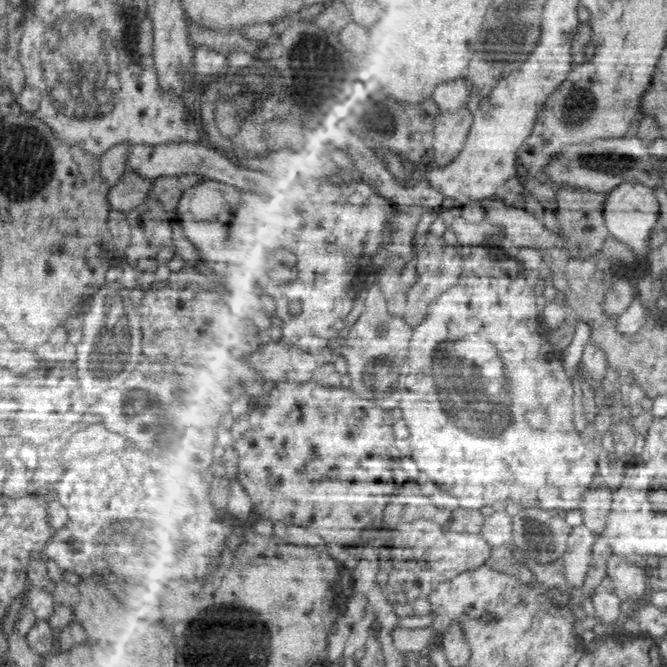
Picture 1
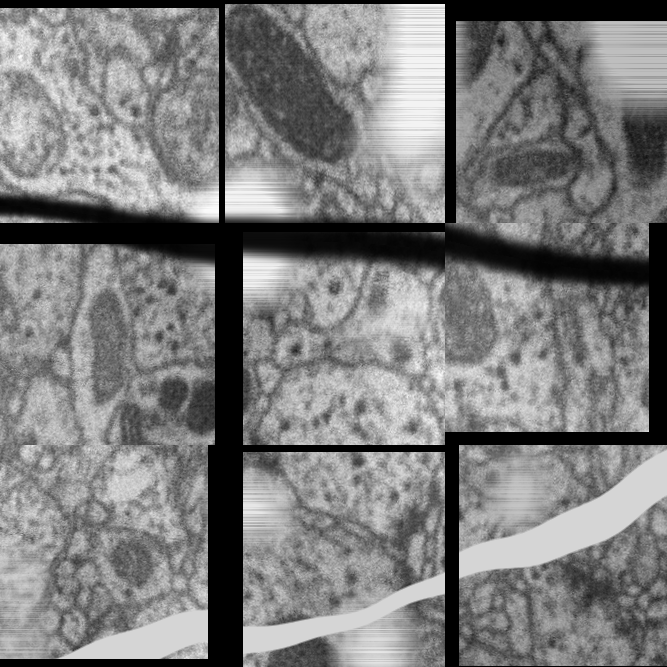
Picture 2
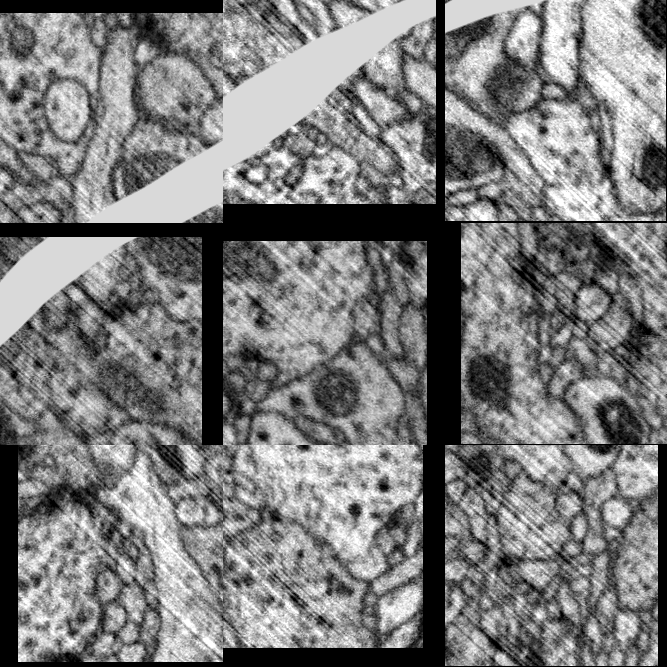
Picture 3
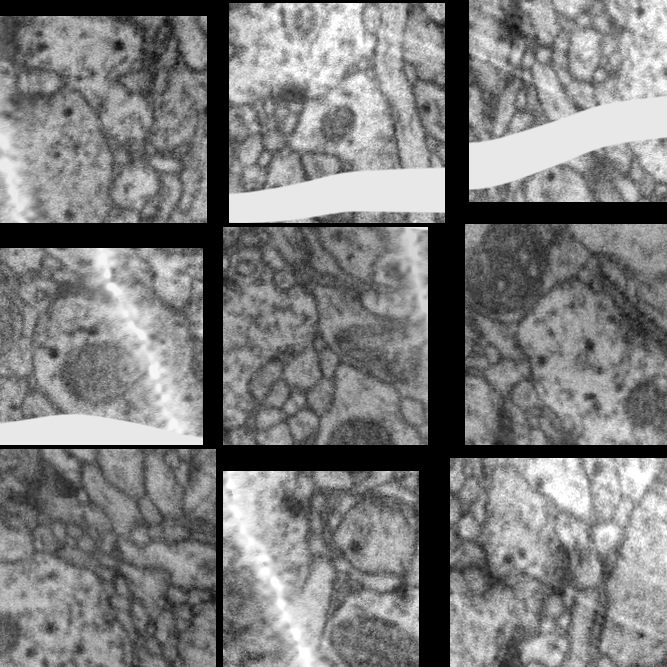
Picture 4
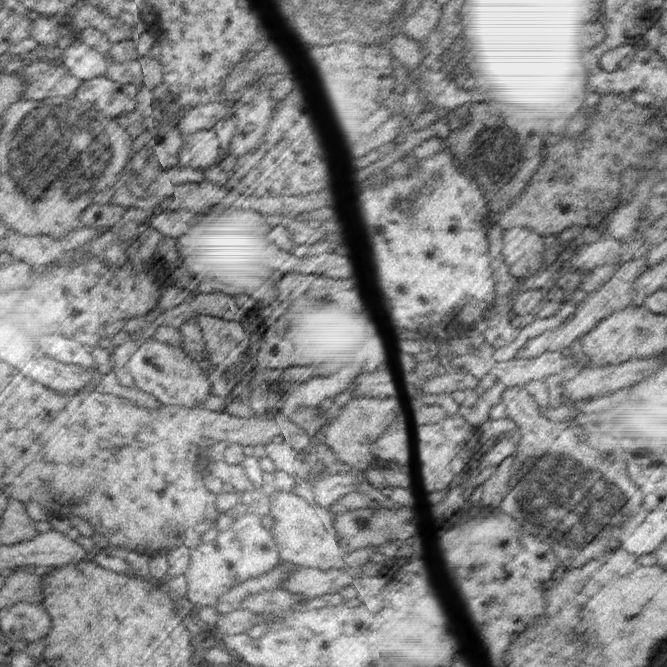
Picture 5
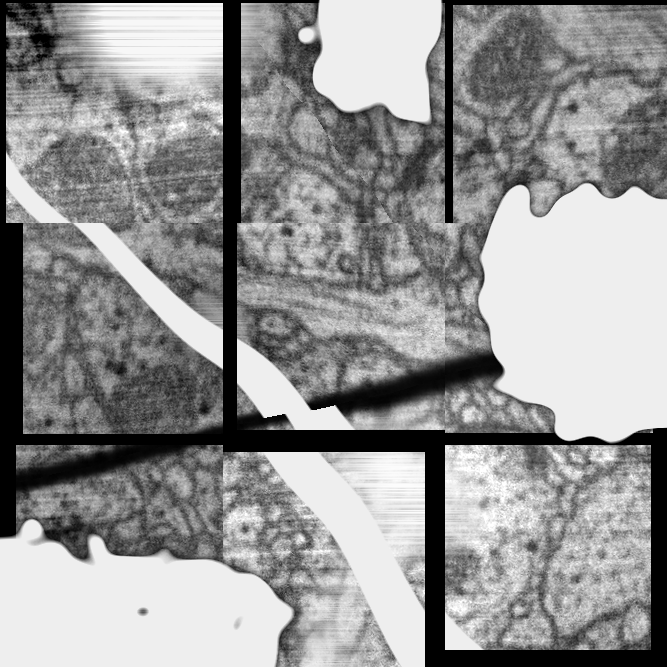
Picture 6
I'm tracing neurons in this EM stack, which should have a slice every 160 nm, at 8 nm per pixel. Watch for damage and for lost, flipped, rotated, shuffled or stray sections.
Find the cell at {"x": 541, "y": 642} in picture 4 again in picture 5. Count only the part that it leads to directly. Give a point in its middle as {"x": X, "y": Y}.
{"x": 50, "y": 551}

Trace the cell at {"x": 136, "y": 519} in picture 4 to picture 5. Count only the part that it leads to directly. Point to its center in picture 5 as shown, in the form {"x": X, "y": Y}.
{"x": 614, "y": 296}

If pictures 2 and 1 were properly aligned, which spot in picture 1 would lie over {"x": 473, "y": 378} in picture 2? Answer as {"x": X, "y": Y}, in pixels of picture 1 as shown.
{"x": 481, "y": 450}

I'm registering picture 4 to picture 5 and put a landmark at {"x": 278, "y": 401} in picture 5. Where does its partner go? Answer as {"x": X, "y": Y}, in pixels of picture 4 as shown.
{"x": 424, "y": 148}

